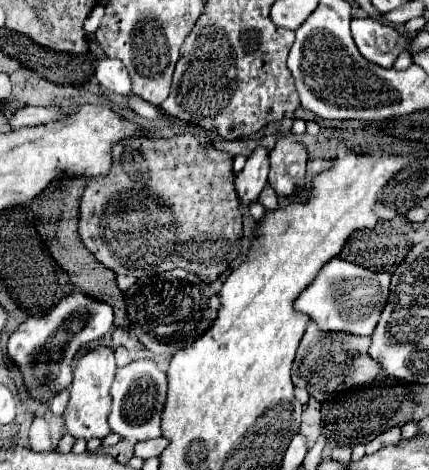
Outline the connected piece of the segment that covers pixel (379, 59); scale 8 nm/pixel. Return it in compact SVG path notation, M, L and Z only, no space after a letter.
M355 18L351 22L351 32L363 58L383 68L391 68L399 52L405 50L403 34L399 42L399 32L387 22L373 18Z

